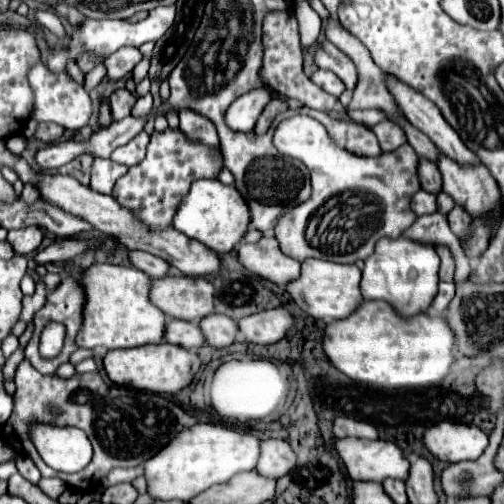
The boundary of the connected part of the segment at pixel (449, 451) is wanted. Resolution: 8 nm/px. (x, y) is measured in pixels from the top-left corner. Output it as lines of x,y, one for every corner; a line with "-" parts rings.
442,421
424,431
424,445
440,461
454,463
480,457
488,445
488,435
476,425
456,425

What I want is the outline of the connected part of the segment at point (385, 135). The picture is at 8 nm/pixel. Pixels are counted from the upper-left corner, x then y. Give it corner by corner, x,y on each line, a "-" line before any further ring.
384,121
384,123
376,125
374,133
380,141
382,151
394,151
406,143
406,135
404,135
402,127
398,127
398,123
392,123
392,121

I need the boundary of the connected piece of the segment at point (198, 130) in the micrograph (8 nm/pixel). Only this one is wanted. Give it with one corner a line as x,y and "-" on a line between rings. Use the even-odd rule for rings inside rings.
192,109
180,111
180,129
190,139
198,139
202,143
208,143
210,147
216,147
216,143
218,143
218,133
216,133
214,123
208,117
204,117

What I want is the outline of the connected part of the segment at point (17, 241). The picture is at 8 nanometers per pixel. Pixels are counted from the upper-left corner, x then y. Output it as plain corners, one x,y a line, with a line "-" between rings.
26,227
26,229
8,231
8,241
10,241
10,245
14,247
16,253
30,255
42,243
42,231
38,227

